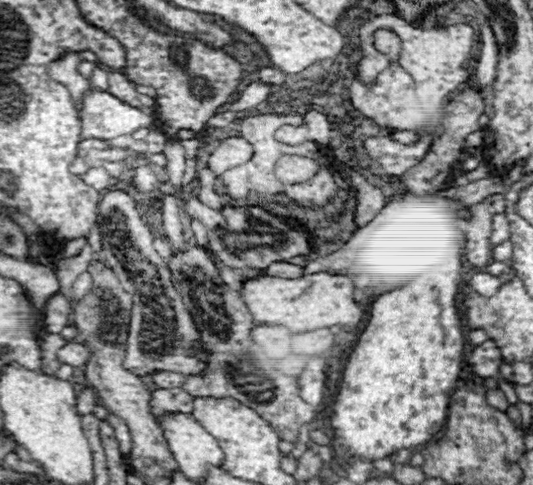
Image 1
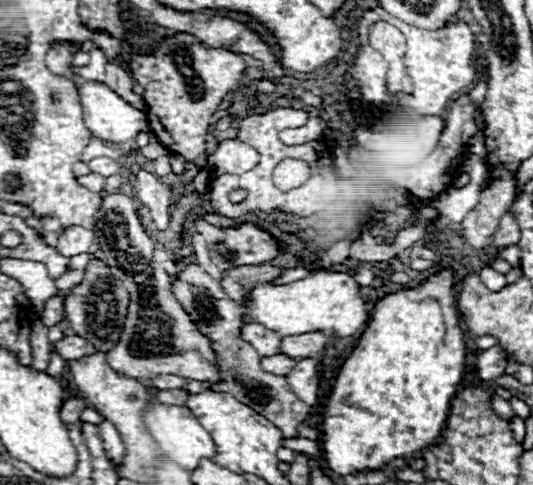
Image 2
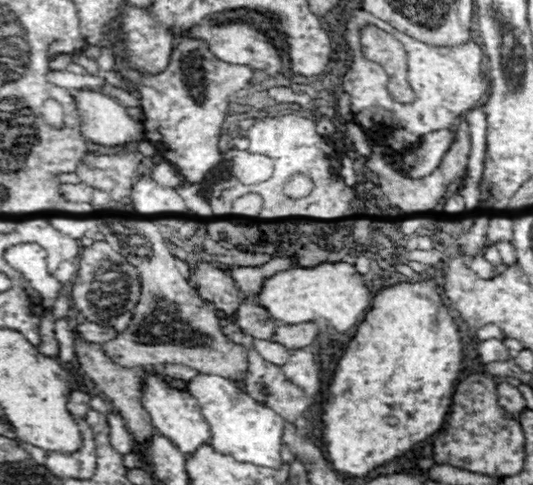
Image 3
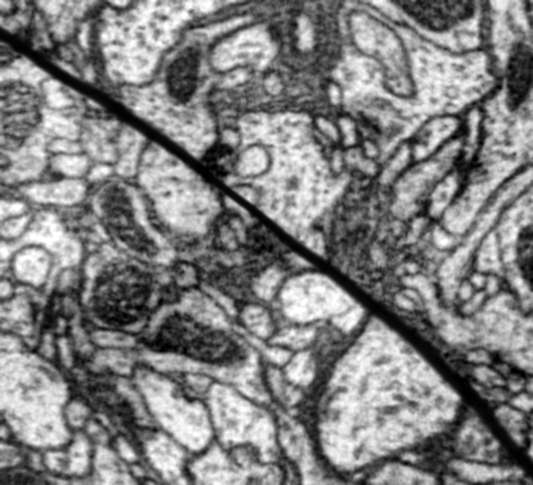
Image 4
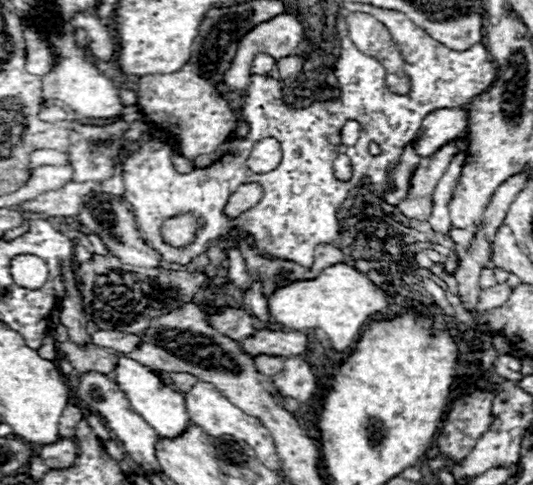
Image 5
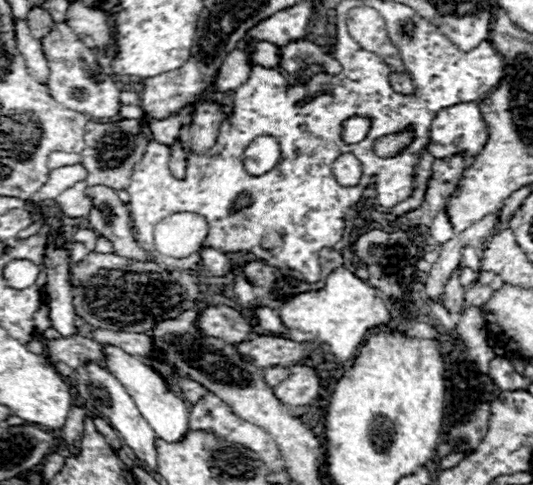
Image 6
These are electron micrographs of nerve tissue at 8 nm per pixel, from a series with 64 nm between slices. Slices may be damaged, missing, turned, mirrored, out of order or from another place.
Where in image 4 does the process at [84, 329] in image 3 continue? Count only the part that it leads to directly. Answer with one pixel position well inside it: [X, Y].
[102, 339]

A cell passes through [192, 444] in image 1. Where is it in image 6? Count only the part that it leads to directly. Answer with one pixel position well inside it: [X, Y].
[167, 415]

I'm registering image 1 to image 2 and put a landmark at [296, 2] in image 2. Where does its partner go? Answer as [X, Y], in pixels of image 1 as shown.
[291, 3]

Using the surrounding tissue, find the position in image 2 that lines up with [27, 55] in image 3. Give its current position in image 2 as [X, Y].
[25, 39]

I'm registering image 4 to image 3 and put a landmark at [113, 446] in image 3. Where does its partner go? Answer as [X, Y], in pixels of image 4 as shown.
[118, 451]

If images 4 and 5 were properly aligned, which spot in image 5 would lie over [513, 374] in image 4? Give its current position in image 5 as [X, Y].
[527, 359]

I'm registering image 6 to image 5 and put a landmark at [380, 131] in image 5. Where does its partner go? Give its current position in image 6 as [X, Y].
[386, 130]

